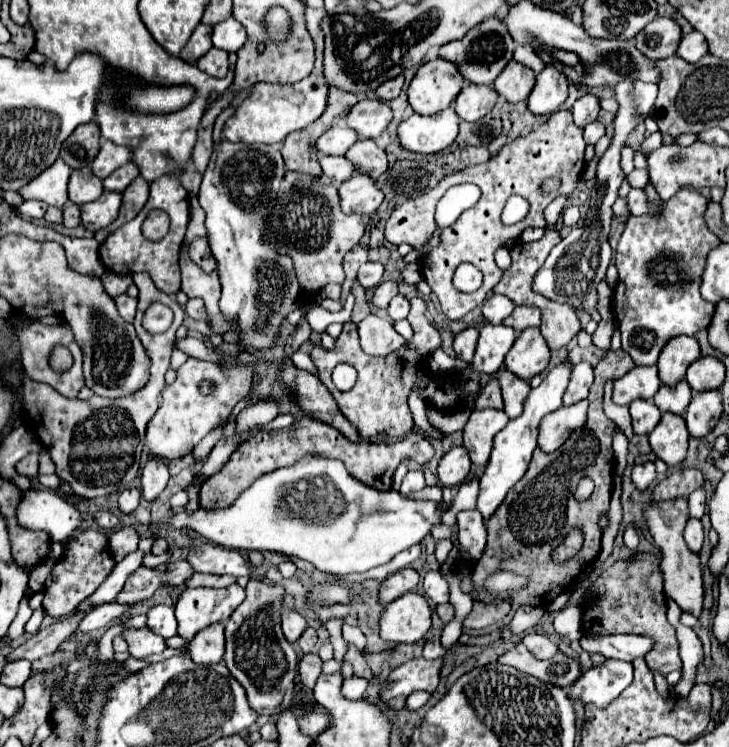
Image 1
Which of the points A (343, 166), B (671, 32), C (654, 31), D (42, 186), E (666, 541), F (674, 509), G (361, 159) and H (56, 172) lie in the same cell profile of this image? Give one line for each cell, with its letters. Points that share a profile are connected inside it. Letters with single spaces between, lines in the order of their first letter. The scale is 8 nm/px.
A
B C
D H
E F
G

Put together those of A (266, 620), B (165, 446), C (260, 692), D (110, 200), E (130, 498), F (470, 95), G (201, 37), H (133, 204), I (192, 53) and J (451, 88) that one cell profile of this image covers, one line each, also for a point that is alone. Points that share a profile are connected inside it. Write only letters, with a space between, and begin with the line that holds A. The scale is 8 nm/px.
A C
B
D
E
F
G I
H
J

